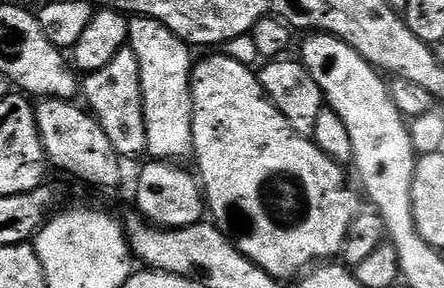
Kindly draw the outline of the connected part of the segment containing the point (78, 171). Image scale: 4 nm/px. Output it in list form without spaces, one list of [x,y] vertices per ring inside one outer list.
[[[44,98],[34,107],[46,161],[51,167],[63,170],[98,190],[114,190],[122,182],[123,159],[112,148],[112,140],[104,136],[104,128],[81,105],[63,98]]]

